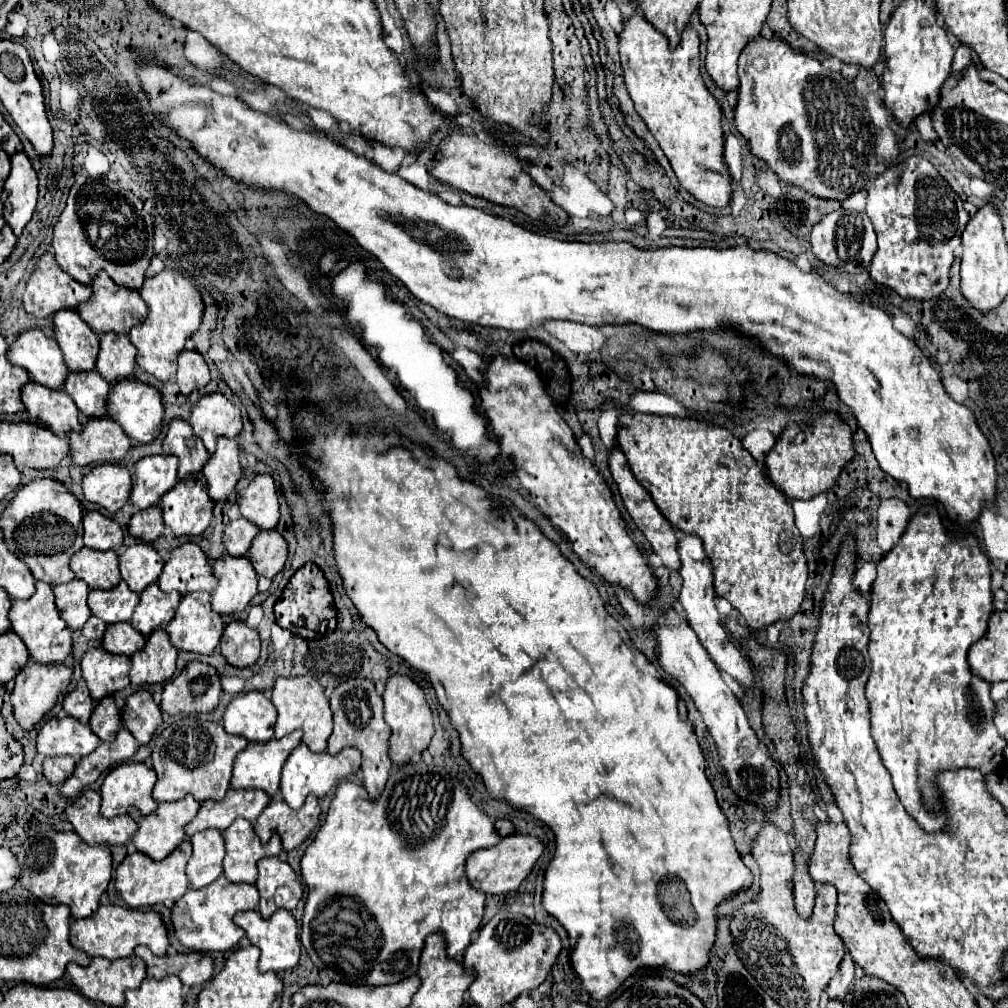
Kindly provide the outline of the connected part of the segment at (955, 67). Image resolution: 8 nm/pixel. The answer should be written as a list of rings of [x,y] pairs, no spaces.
[[[960,46],[954,54],[954,62],[952,62],[952,74],[960,74],[970,66],[970,48],[968,46]]]

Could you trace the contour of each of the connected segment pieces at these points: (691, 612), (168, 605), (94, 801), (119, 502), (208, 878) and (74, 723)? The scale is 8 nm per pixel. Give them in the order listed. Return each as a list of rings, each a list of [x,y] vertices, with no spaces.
[[[684,534],[678,542],[678,552],[680,552],[680,558],[682,558],[682,566],[680,566],[680,576],[684,580],[684,586],[682,586],[682,592],[680,592],[680,604],[684,606],[686,614],[688,614],[688,622],[692,626],[692,630],[696,632],[696,636],[700,638],[700,644],[708,650],[708,654],[712,656],[712,660],[716,662],[716,666],[720,670],[724,670],[726,674],[730,674],[740,686],[744,688],[754,688],[754,676],[752,676],[752,670],[750,670],[750,664],[748,660],[740,654],[740,650],[730,642],[728,638],[728,632],[722,624],[722,618],[716,610],[716,604],[714,604],[714,576],[712,576],[712,564],[702,548],[702,542],[698,540],[698,536],[690,536],[690,534]]]
[[[150,584],[140,594],[140,604],[136,606],[130,624],[144,636],[150,636],[156,628],[166,626],[168,620],[172,620],[176,614],[176,604],[180,604],[178,592],[166,594],[158,588],[158,584]]]
[[[84,790],[80,798],[66,808],[66,818],[76,834],[92,846],[128,844],[136,832],[136,822],[130,816],[100,816],[100,794],[96,790]]]
[[[102,464],[82,478],[82,494],[88,502],[102,506],[110,514],[120,510],[130,496],[130,472],[120,464]]]
[[[220,830],[196,832],[190,838],[194,852],[186,866],[186,874],[192,888],[204,888],[222,874],[224,860],[224,836]]]
[[[72,716],[52,718],[38,734],[38,754],[42,756],[88,756],[96,750],[100,738]]]

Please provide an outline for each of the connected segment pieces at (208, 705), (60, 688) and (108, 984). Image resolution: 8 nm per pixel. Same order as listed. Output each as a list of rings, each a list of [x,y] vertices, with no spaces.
[[[190,662],[178,678],[164,686],[160,708],[168,714],[212,712],[218,706],[220,692],[216,670],[202,662]]]
[[[28,660],[24,670],[16,676],[16,686],[10,692],[16,722],[24,730],[32,730],[56,706],[58,696],[68,688],[70,680],[72,680],[72,668],[66,664],[46,664],[44,666],[44,664],[36,664],[34,660]]]
[[[138,956],[130,958],[118,958],[118,960],[108,960],[108,958],[92,958],[88,966],[78,966],[78,964],[68,964],[68,974],[72,978],[72,984],[90,1000],[94,1002],[104,1002],[108,1006],[122,1006],[124,1004],[124,992],[130,988],[138,988],[142,980],[146,978],[146,964]]]

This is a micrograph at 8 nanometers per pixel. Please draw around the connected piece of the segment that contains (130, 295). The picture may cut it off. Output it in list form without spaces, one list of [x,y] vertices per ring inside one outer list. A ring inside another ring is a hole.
[[[100,272],[94,282],[92,282],[92,298],[86,304],[80,304],[80,318],[98,334],[104,332],[114,332],[114,334],[128,334],[132,326],[140,324],[146,320],[148,316],[148,306],[144,304],[140,292],[136,290],[128,290],[128,288],[120,288],[106,272]]]

